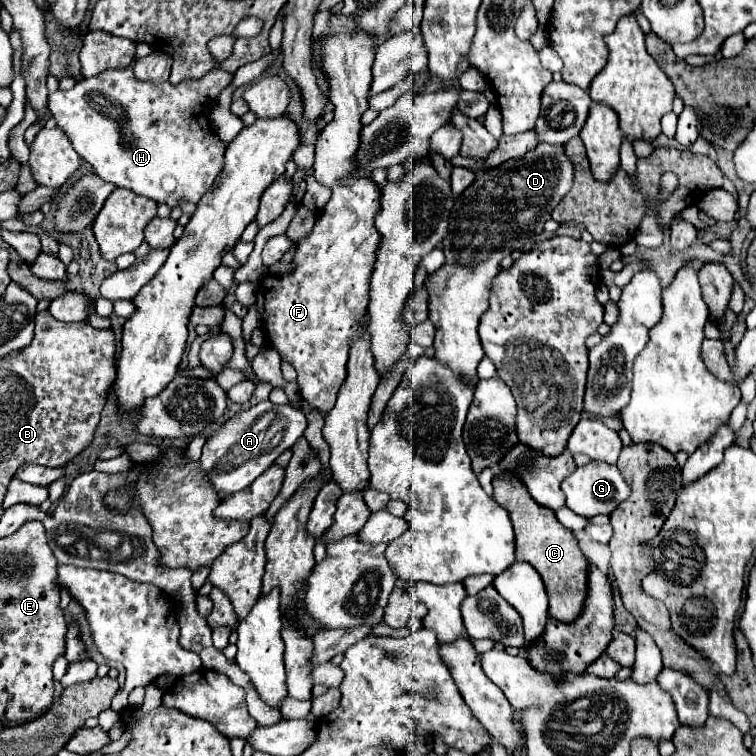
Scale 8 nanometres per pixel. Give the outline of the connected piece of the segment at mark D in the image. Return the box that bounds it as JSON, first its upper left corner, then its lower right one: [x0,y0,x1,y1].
[426,144,572,384]

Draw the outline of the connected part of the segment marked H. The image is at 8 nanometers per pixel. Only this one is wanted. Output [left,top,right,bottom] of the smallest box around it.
[48,68,232,208]

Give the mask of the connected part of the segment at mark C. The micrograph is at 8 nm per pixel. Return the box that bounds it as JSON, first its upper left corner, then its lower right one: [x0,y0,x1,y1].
[492,474,588,622]

